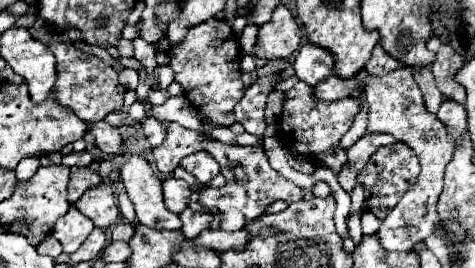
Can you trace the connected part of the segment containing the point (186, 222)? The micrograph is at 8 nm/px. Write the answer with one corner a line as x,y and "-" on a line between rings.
189,207
179,217
183,221
181,233
185,233
185,237
197,237
197,233
201,233
201,229
207,229
211,225
211,221
215,219
213,213
197,213

